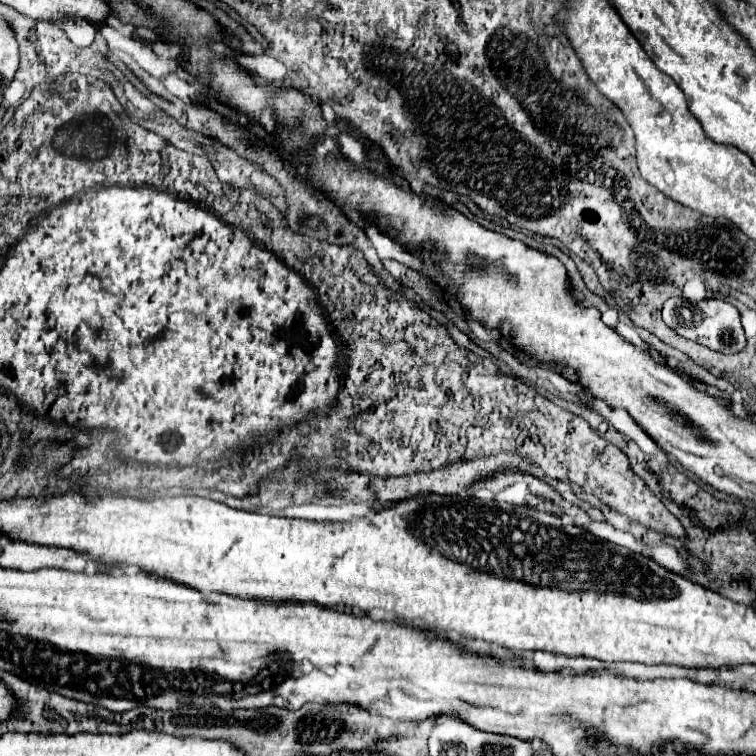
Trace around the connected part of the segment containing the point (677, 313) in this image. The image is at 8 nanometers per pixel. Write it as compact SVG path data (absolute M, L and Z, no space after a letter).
M669 298L661 308L663 322L675 330L679 336L699 342L715 352L723 354L737 354L745 348L745 334L739 320L739 312L733 304L725 300L701 300L701 302L689 302L685 298Z

